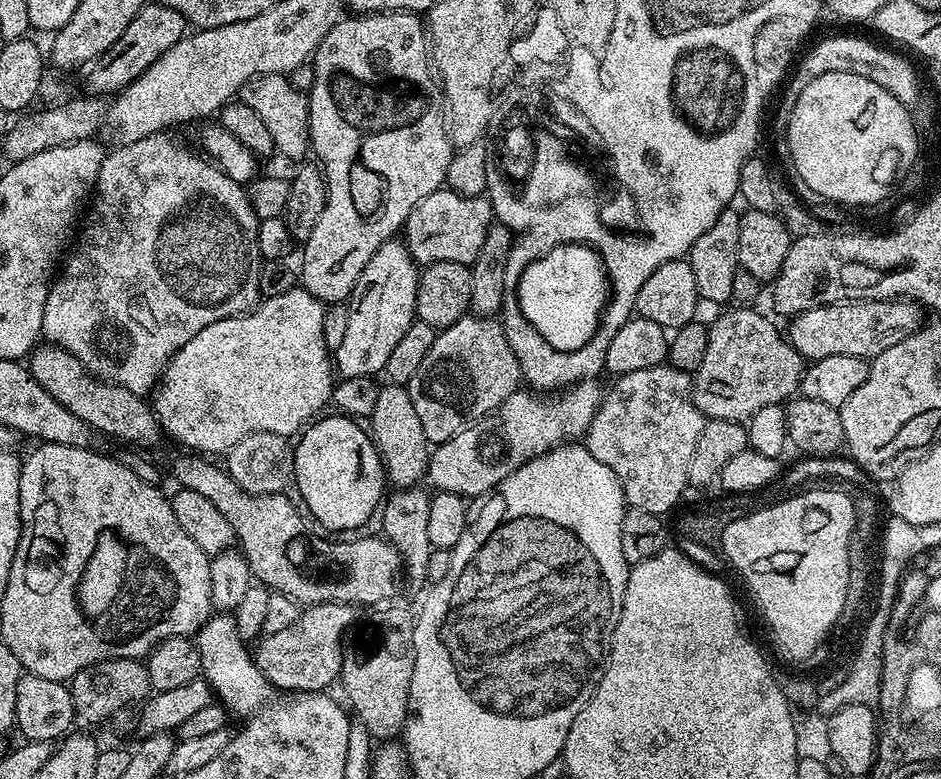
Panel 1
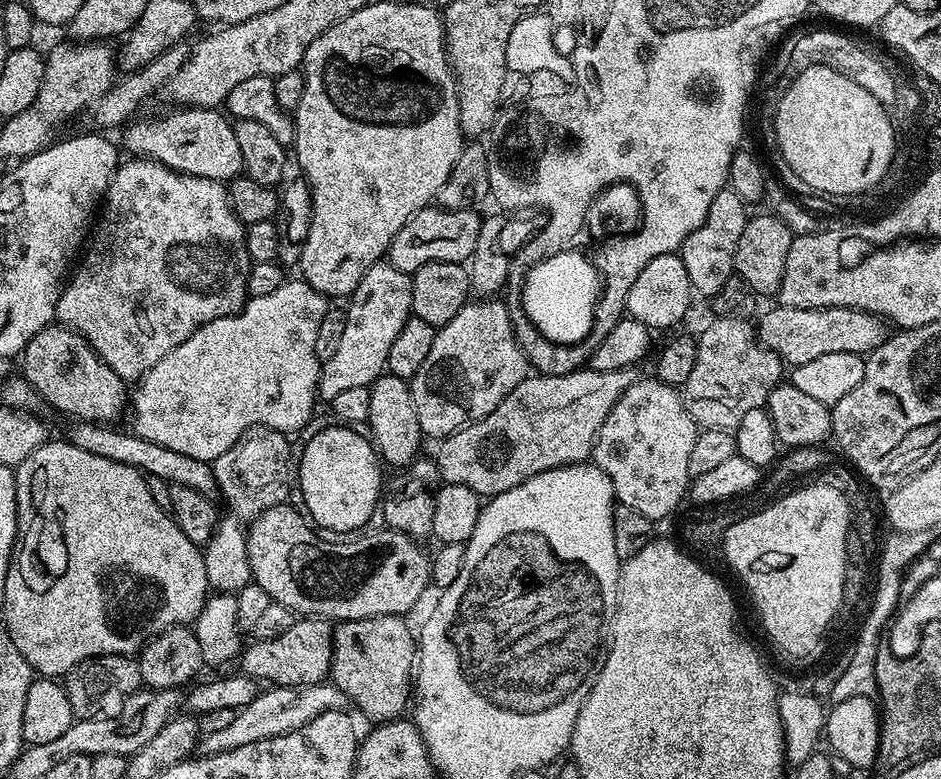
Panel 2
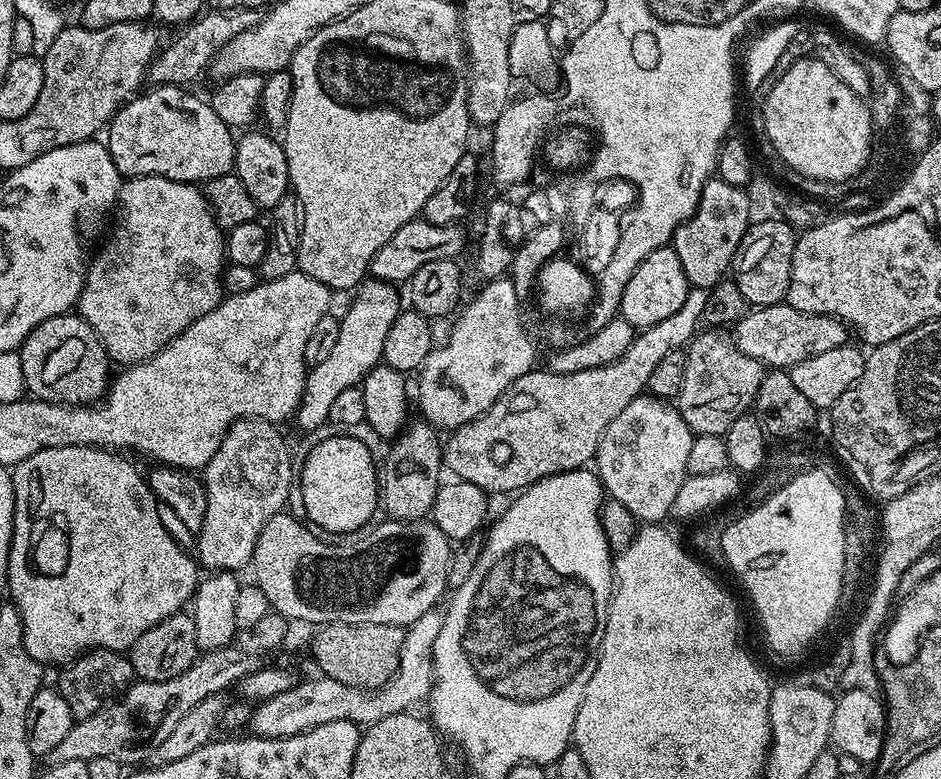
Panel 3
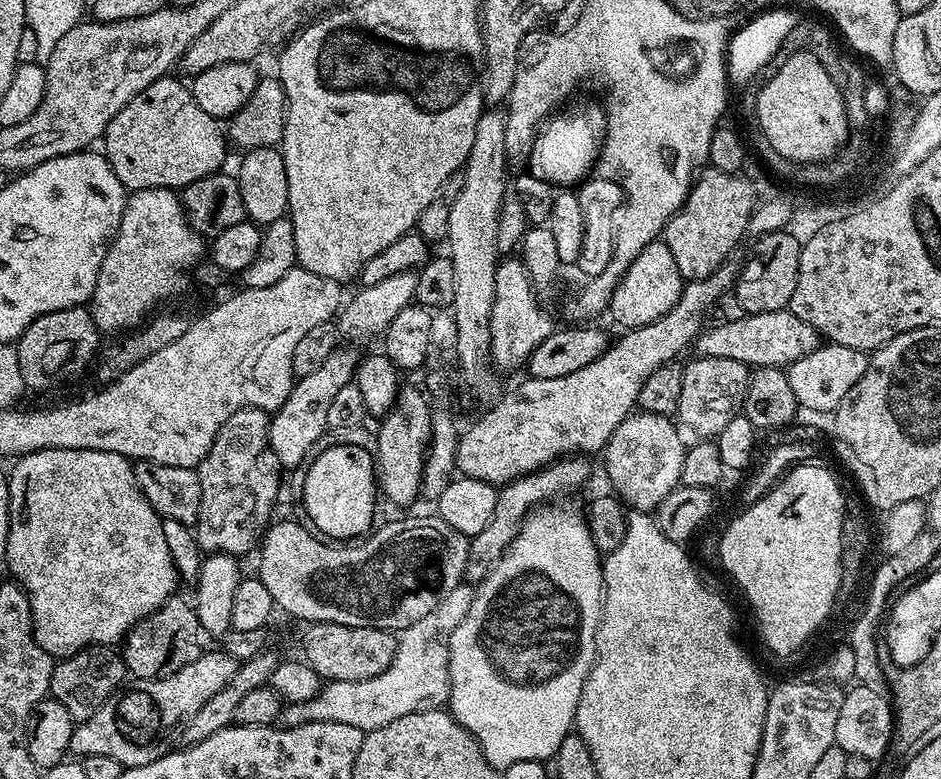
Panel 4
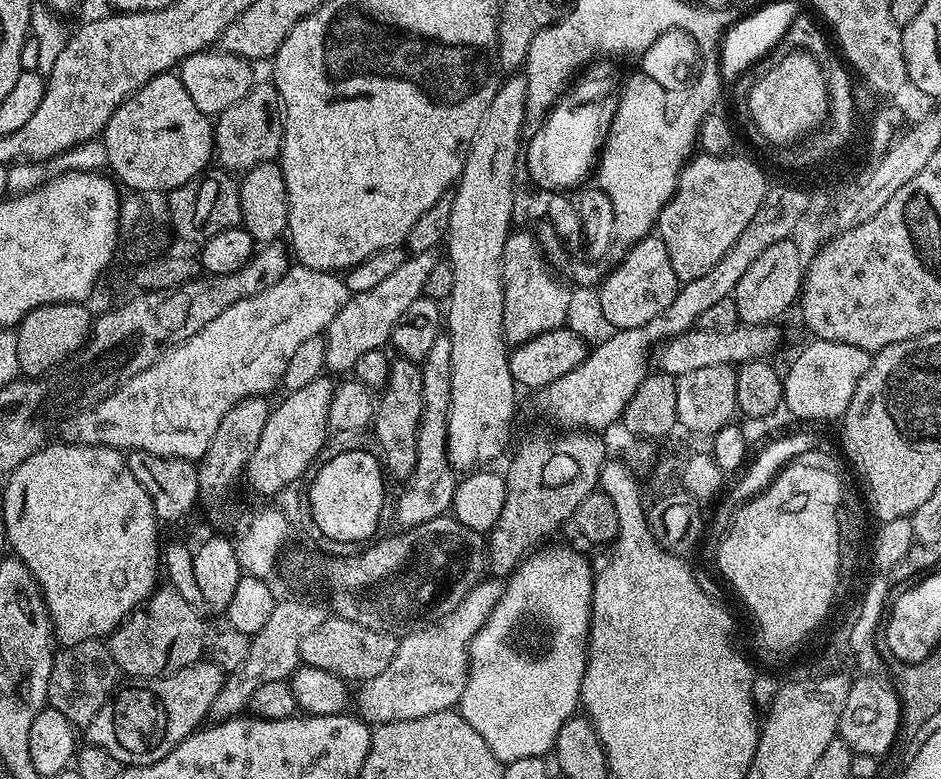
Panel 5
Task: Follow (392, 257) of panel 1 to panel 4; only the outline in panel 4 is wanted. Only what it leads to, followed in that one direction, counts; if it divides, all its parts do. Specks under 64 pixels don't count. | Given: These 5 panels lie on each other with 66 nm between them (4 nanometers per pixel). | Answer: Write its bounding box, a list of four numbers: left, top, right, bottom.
[268,347,358,469]

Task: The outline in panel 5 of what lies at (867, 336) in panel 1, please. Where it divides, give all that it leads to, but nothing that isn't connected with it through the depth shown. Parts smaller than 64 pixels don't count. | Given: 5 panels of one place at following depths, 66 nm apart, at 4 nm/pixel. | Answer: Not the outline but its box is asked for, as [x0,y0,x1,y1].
[654,323,780,376]

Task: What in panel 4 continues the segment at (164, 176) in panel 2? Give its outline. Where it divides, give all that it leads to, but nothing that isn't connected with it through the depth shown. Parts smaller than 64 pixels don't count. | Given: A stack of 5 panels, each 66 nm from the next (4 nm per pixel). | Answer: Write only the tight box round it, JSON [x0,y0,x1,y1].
[90,189,205,334]

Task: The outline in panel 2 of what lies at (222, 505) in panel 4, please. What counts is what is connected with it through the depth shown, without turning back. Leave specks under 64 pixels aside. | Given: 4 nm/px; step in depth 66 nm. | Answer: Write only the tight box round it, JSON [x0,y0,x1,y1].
[203,428,294,594]

